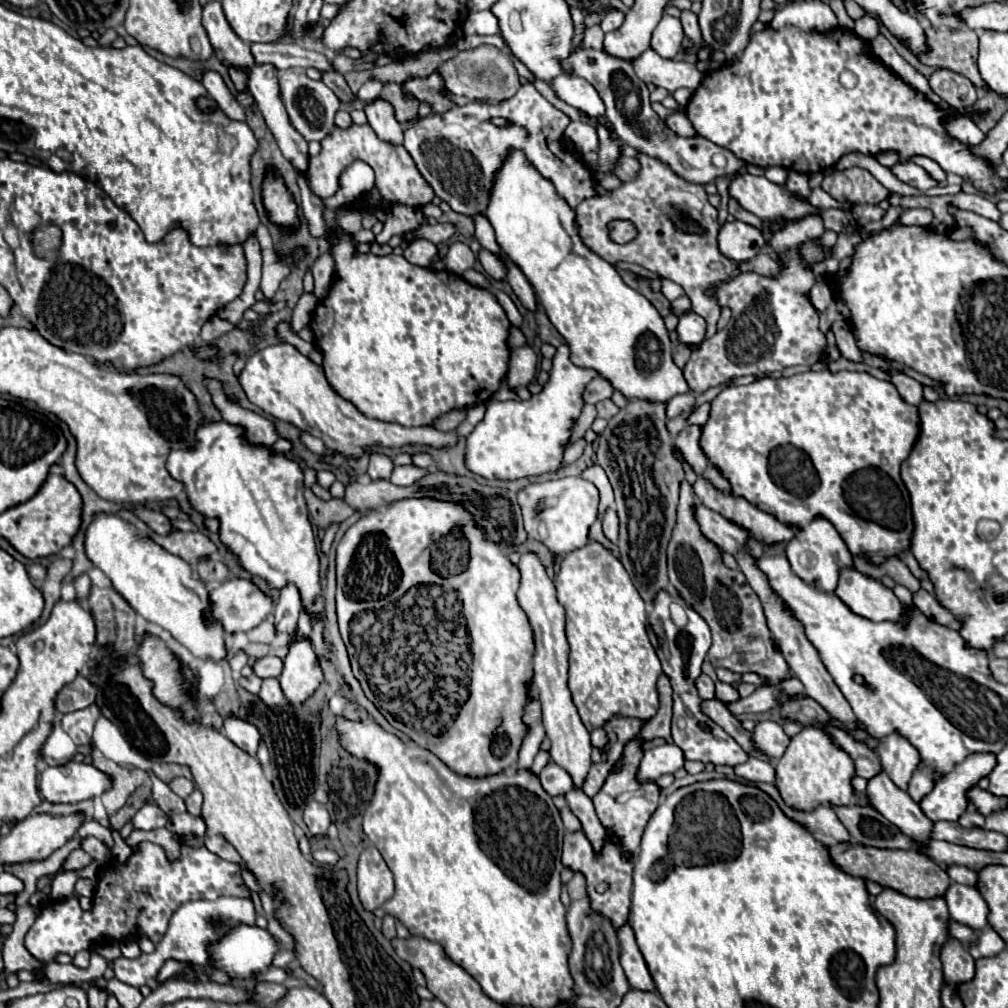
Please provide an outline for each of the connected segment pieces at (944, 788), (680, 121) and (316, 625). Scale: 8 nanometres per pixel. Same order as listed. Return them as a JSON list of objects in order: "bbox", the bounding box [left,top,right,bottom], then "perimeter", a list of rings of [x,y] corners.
[{"bbox":[920,752,996,820],"perimeter":[[[976,752],[976,754],[970,754],[968,758],[964,758],[960,764],[954,766],[952,772],[940,776],[932,788],[930,794],[926,794],[922,800],[920,800],[920,808],[922,812],[932,820],[958,820],[960,814],[966,810],[968,806],[968,790],[972,790],[982,778],[990,776],[990,772],[996,768],[996,754],[990,754],[990,752]]]},{"bbox":[666,112,696,138],"perimeter":[[[672,112],[670,116],[666,116],[666,126],[674,132],[674,134],[678,134],[678,136],[682,136],[682,138],[694,138],[696,136],[696,130],[692,130],[692,122],[688,122],[688,118],[686,118],[686,114],[682,114],[682,112]]]},{"bbox":[166,420,336,660],"perimeter":[[[204,420],[204,424],[200,424],[200,426],[196,428],[194,446],[184,448],[184,450],[172,450],[166,464],[170,464],[170,476],[172,476],[174,480],[178,480],[178,482],[184,484],[184,492],[186,492],[186,496],[188,496],[190,506],[192,506],[196,512],[204,514],[206,518],[218,518],[222,544],[228,548],[228,552],[232,552],[232,554],[238,558],[240,566],[242,566],[246,572],[250,572],[252,576],[264,578],[266,584],[268,584],[268,588],[272,588],[272,590],[282,590],[288,582],[292,582],[292,584],[300,590],[302,608],[304,608],[308,614],[312,614],[312,632],[310,632],[308,640],[312,642],[312,648],[316,650],[316,656],[318,656],[318,658],[334,660],[336,654],[334,654],[334,650],[330,650],[330,646],[328,646],[328,642],[326,642],[326,638],[324,638],[324,628],[326,628],[326,624],[324,624],[324,620],[320,618],[320,616],[324,614],[324,596],[322,596],[322,582],[320,582],[320,556],[318,556],[318,548],[316,548],[316,536],[314,536],[314,530],[312,530],[312,524],[310,524],[308,504],[306,504],[306,498],[304,498],[304,472],[302,472],[298,460],[294,460],[294,458],[288,460],[284,454],[272,454],[272,448],[270,448],[270,446],[248,442],[248,440],[246,440],[246,430],[244,430],[242,426],[228,424],[228,422],[224,422],[224,420],[218,420],[218,422],[206,422],[206,420]]]}]

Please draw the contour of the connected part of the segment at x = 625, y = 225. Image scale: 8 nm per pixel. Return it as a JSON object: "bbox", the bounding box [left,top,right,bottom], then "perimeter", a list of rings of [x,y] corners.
{"bbox":[610,220,636,244],"perimeter":[[[616,220],[616,222],[612,222],[610,228],[612,228],[612,232],[610,232],[612,240],[614,240],[614,242],[620,242],[620,244],[630,242],[630,240],[636,236],[634,226],[632,226],[630,222],[624,222],[624,220]]]}

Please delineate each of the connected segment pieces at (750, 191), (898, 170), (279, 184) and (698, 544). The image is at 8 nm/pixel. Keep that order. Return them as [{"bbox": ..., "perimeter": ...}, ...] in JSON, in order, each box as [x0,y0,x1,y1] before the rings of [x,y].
[{"bbox":[728,172,816,220],"perimeter":[[[790,172],[786,186],[780,184],[772,184],[768,178],[764,176],[752,176],[752,174],[732,174],[730,176],[730,186],[728,186],[728,196],[734,198],[744,210],[756,214],[762,220],[778,220],[778,218],[802,218],[804,214],[812,214],[816,208],[812,208],[810,204],[802,202],[800,198],[810,196],[810,186],[808,186],[808,176],[800,174],[800,172]]]},{"bbox":[892,162,938,192],"perimeter":[[[906,162],[906,164],[894,164],[892,172],[906,184],[918,188],[920,192],[926,192],[932,186],[938,186],[938,180],[934,180],[924,168],[916,166],[914,162]]]},{"bbox":[262,172,296,226],"perimeter":[[[272,172],[266,176],[264,186],[262,186],[262,196],[264,196],[264,206],[270,214],[270,220],[282,226],[296,226],[296,204],[292,202],[292,196],[288,194],[284,182],[276,178]]]},{"bbox":[666,480,788,682],"perimeter":[[[688,480],[680,484],[676,526],[666,554],[670,584],[712,628],[712,648],[708,652],[712,666],[724,666],[734,672],[758,672],[772,682],[788,678],[788,664],[782,654],[774,652],[772,636],[756,592],[748,586],[742,572],[726,568],[722,562],[722,550],[716,548],[712,540],[704,538],[700,524],[696,522],[694,488]]]}]

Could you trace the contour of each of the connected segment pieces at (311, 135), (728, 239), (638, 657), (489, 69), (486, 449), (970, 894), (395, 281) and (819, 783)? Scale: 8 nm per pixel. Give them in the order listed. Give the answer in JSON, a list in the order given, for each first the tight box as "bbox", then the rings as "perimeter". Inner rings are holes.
[{"bbox":[280,70,340,142],"perimeter":[[[288,70],[280,78],[280,94],[282,94],[282,100],[288,110],[292,126],[304,136],[304,140],[318,140],[320,142],[322,138],[328,136],[328,132],[334,126],[334,114],[336,114],[340,102],[324,82],[310,80],[304,72]]]},{"bbox":[718,220,764,262],"perimeter":[[[740,220],[726,222],[720,228],[718,248],[726,258],[732,258],[736,262],[748,260],[754,258],[762,246],[764,246],[764,236],[756,228]]]},{"bbox":[556,542,662,730],"perimeter":[[[588,542],[582,548],[568,552],[556,576],[558,602],[566,608],[566,636],[570,644],[570,670],[568,688],[578,714],[588,730],[600,728],[612,716],[652,718],[658,710],[656,680],[662,674],[654,646],[646,632],[646,606],[634,588],[622,562],[600,542]]]},{"bbox":[436,46,520,100],"perimeter":[[[478,46],[474,50],[462,50],[458,52],[454,58],[442,62],[436,72],[442,76],[446,90],[458,94],[458,96],[466,96],[466,98],[488,98],[488,100],[508,100],[516,94],[516,90],[520,88],[518,82],[518,72],[512,64],[512,60],[508,58],[508,54],[504,54],[502,50],[494,48],[494,46]]]},{"bbox":[466,346,596,480],"perimeter":[[[560,346],[556,356],[552,358],[552,370],[548,372],[548,382],[544,384],[540,394],[532,394],[530,400],[508,400],[508,402],[488,402],[484,420],[474,428],[474,432],[466,438],[466,468],[476,476],[486,480],[518,480],[528,476],[540,476],[546,472],[558,472],[564,468],[564,452],[570,444],[570,436],[574,424],[578,422],[584,408],[584,390],[592,378],[596,378],[596,370],[580,368],[570,360],[568,346]]]},{"bbox":[944,882,988,930],"perimeter":[[[952,882],[944,894],[944,900],[948,904],[950,918],[954,918],[956,922],[962,922],[976,930],[982,930],[988,924],[988,904],[976,888]]]},{"bbox":[312,236,508,426],"perimeter":[[[338,236],[340,244],[332,248],[332,256],[336,260],[336,276],[332,280],[332,288],[324,300],[318,302],[316,310],[312,312],[312,332],[316,336],[316,346],[320,342],[320,350],[324,354],[324,372],[332,388],[346,400],[350,400],[362,414],[386,422],[396,422],[402,426],[426,426],[430,424],[436,416],[450,412],[454,408],[468,408],[474,404],[484,404],[500,386],[500,380],[508,372],[508,318],[502,310],[502,306],[496,302],[494,294],[488,290],[470,286],[464,282],[460,276],[446,272],[446,270],[428,270],[420,266],[412,266],[404,256],[398,254],[388,254],[388,256],[374,256],[374,254],[354,254],[354,240],[350,236]]]},{"bbox":[776,726,856,810],"perimeter":[[[804,726],[786,748],[784,756],[776,762],[776,784],[784,802],[792,808],[814,810],[818,804],[852,804],[854,788],[852,778],[856,776],[854,760],[844,752],[828,730],[820,726]]]}]

